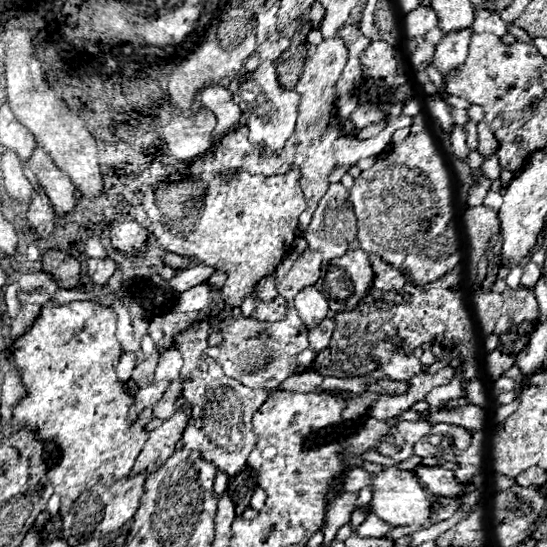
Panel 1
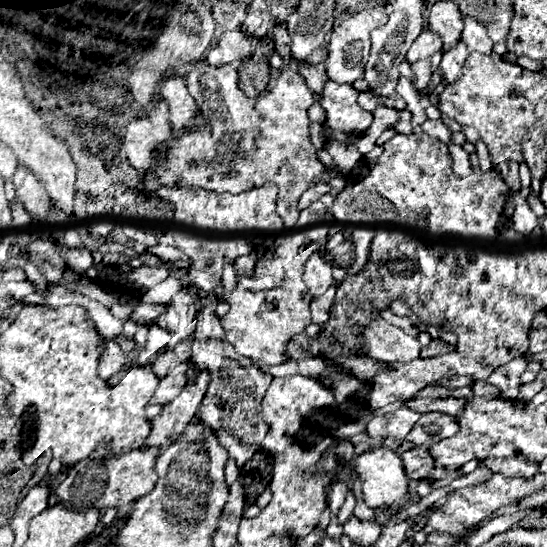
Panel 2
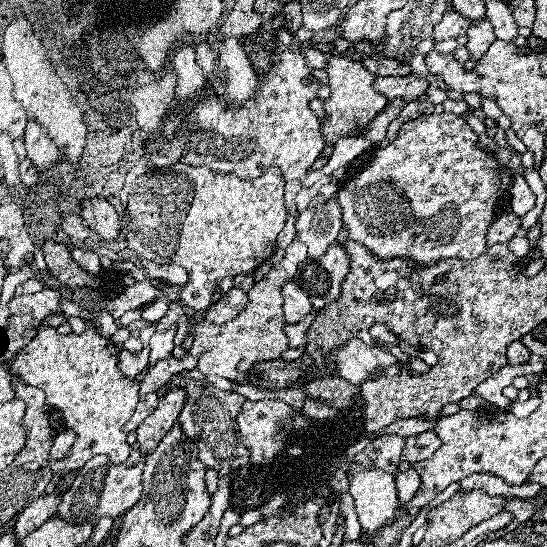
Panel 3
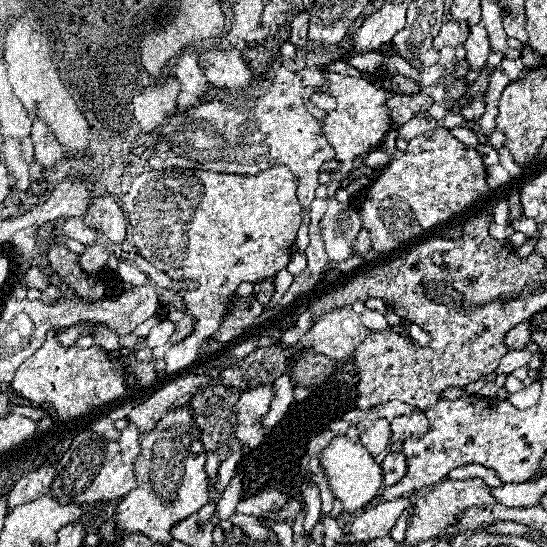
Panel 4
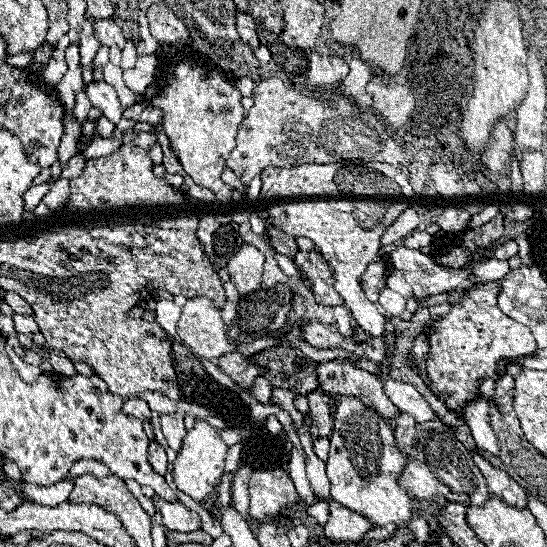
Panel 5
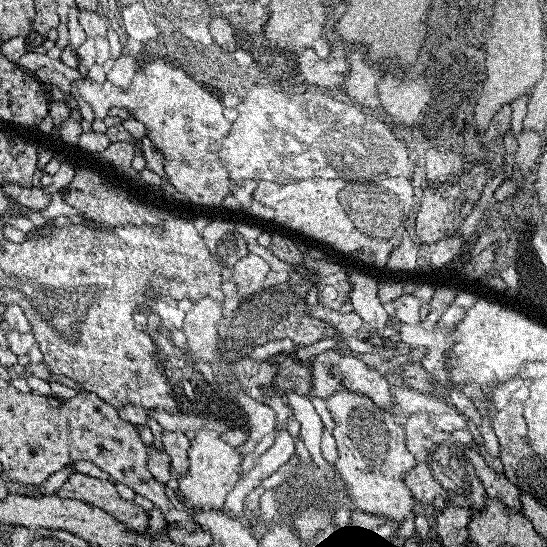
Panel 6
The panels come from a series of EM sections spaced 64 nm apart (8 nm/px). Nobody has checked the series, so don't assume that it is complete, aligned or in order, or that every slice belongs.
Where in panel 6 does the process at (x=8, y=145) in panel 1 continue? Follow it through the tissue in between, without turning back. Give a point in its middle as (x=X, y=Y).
(x=543, y=101)

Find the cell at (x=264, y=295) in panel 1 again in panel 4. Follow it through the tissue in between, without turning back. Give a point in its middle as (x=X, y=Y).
(x=263, y=292)

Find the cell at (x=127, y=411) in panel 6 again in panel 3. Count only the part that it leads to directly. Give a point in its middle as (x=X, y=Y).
(x=418, y=448)

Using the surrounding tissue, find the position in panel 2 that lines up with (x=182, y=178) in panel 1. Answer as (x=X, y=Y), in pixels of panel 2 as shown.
(x=143, y=202)

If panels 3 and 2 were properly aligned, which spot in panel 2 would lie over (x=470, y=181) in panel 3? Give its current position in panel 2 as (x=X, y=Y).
(x=472, y=195)

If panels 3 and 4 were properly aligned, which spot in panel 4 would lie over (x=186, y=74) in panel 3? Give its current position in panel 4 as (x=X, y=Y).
(x=191, y=90)

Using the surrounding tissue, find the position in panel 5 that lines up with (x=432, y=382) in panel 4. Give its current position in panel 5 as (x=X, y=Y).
(x=112, y=364)

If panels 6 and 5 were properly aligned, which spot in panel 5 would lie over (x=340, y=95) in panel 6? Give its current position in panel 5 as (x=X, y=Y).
(x=339, y=84)

